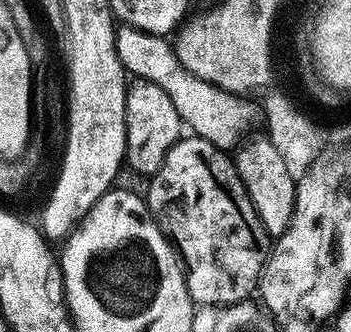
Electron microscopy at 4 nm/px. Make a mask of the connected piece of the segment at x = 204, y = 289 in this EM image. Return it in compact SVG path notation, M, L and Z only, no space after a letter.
M192 134L174 144L169 151L161 171L157 173L149 188L147 203L174 248L177 249L185 270L185 285L194 305L230 306L248 301L258 287L261 271L265 268L267 253L271 248L271 236L265 233L266 225L257 217L257 211L249 197L249 191L237 173L232 155L217 149L212 140L202 140Z

